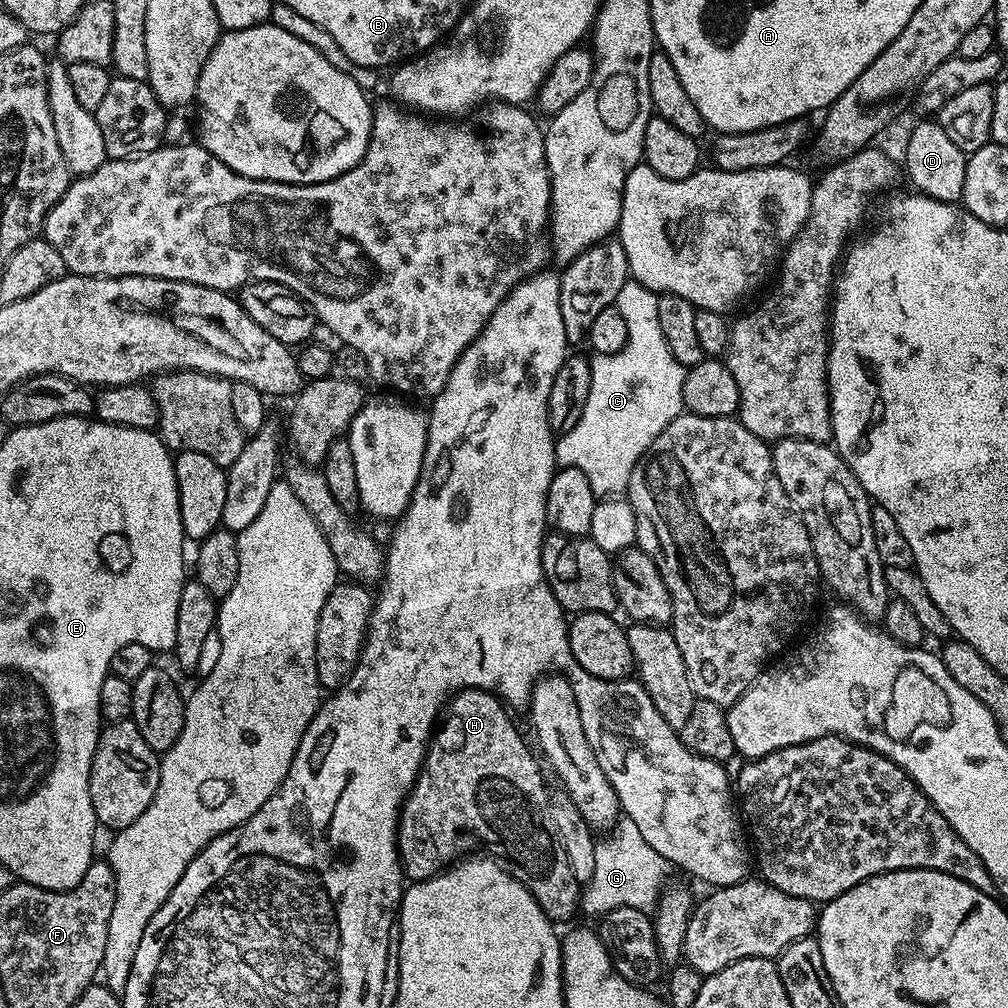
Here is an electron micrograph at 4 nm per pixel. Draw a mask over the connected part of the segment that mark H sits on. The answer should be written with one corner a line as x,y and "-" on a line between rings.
466,688
448,701
444,725
442,720
433,731
428,742
428,753
424,755
424,764
420,768
420,777
400,809
400,824
396,827
400,864
409,881
428,880
467,857
475,844
481,844
484,848
492,848
491,855
499,858
508,873
522,882
526,890
530,890
549,920
568,920
572,915
577,915
582,885
574,878
574,870
570,870
570,862
563,848
548,829
550,792
544,789
541,761
532,757
527,742
520,737
519,730
512,725
508,715
509,709
497,697
480,688

